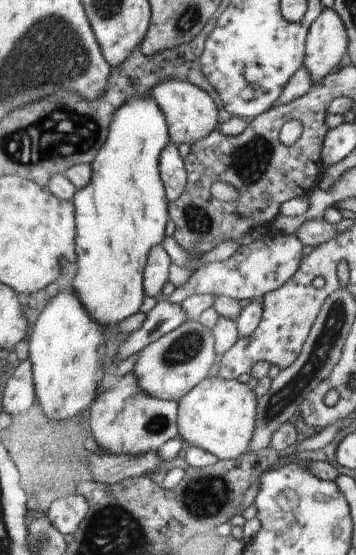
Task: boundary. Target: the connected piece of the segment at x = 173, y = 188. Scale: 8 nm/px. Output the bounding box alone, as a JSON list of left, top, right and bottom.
[161,143,188,202]

